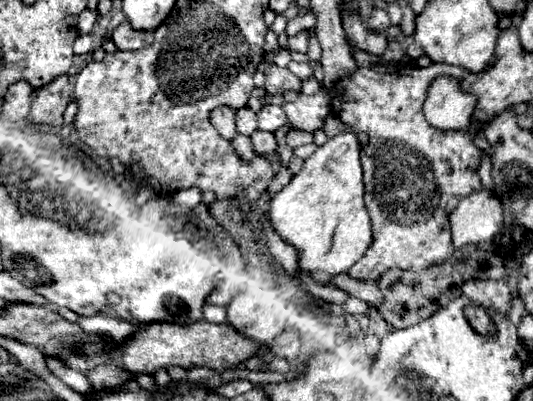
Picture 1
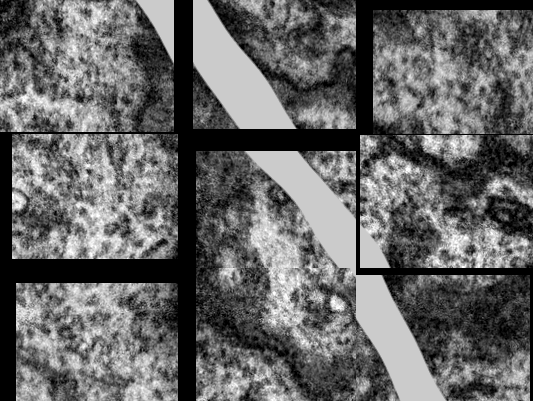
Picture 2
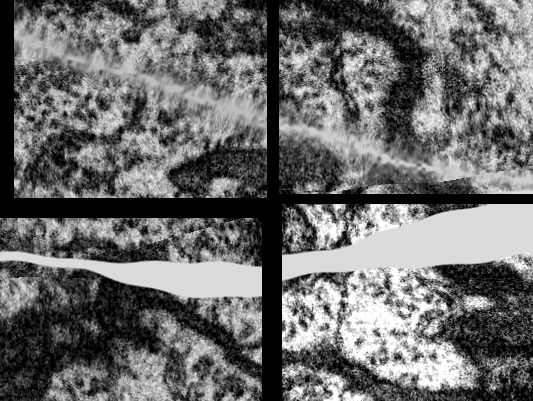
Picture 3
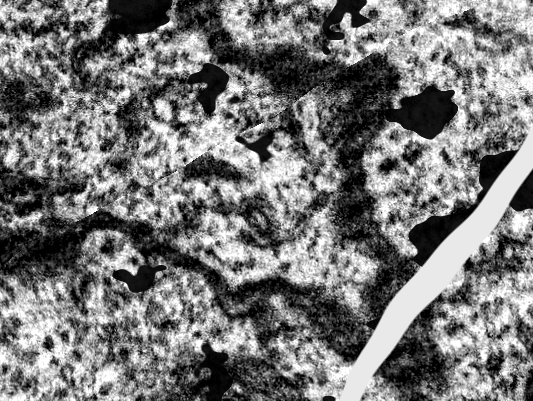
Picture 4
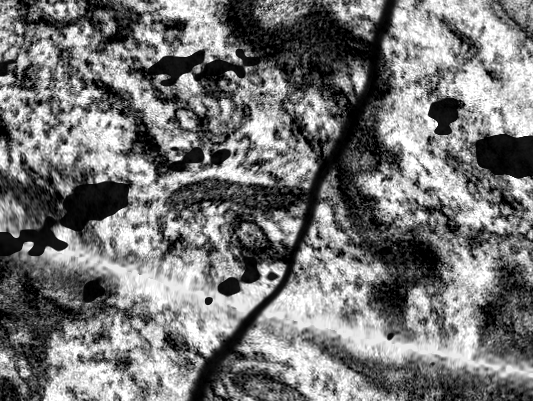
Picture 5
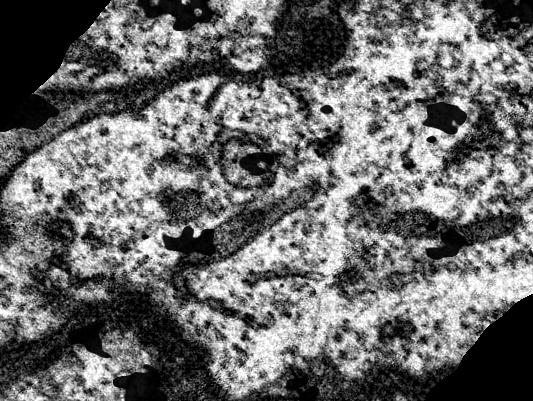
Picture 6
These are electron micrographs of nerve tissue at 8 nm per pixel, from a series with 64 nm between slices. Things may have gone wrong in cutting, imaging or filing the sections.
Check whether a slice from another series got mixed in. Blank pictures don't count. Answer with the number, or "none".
1

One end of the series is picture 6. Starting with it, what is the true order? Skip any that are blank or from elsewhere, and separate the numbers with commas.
6, 3, 5, 4, 2

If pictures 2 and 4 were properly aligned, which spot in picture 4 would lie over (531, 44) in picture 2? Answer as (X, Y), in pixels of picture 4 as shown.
(60, 354)

